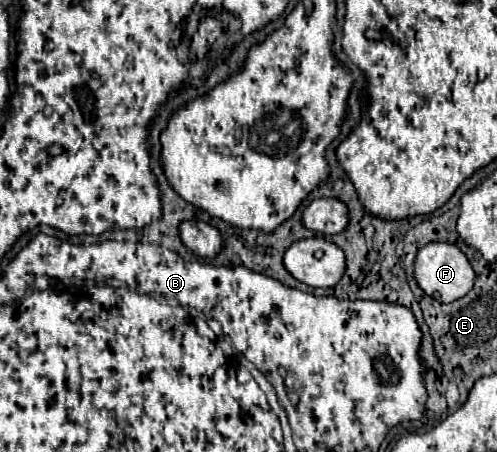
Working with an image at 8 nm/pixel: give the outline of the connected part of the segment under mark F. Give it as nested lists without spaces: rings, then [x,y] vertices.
[[[433,241],[433,243],[427,243],[425,247],[421,247],[415,257],[415,279],[429,297],[433,297],[441,303],[451,303],[471,291],[473,281],[475,281],[475,271],[471,267],[469,259],[465,257],[465,253],[461,253],[461,249],[457,245]]]

